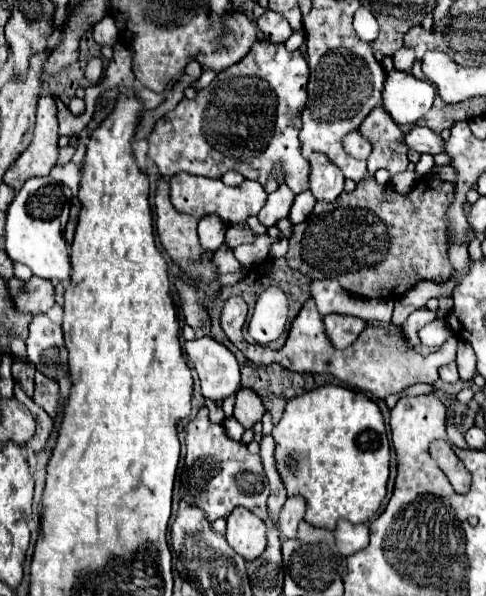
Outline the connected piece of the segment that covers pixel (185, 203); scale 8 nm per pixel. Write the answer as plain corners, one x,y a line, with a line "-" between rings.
176,173
170,179
170,197
172,197
174,207
186,215
200,219
202,215
216,213
226,225
236,225
240,221
246,221
248,215
258,215
258,211
264,207
266,199
268,199
268,193
264,191
264,187
258,181
244,181
238,187
228,187
220,179

